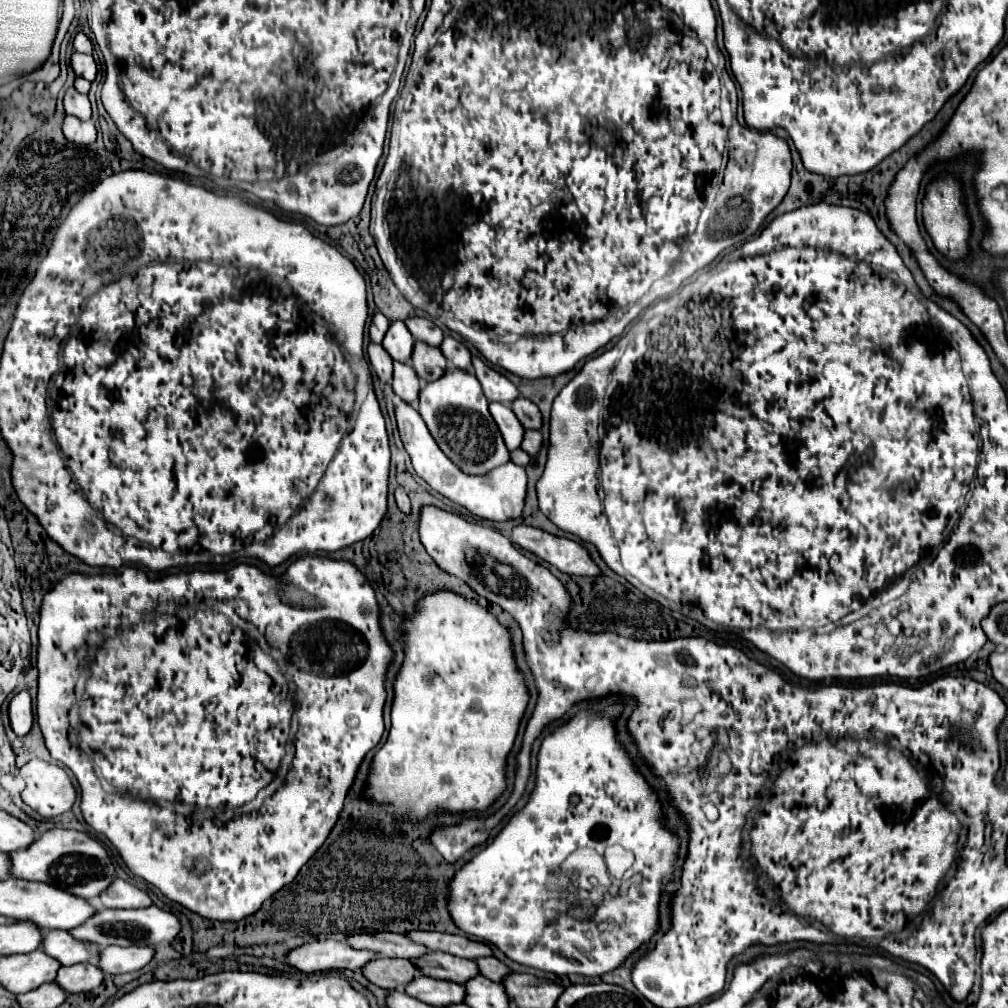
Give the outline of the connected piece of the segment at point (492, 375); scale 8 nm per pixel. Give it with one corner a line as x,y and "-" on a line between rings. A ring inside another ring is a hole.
474,357
472,359
472,367
474,367
474,375
478,377
484,395
490,403
502,403
502,405
510,405
512,401
516,401
520,397
520,391
514,383
510,383
502,373
498,373
496,369
488,367
482,359

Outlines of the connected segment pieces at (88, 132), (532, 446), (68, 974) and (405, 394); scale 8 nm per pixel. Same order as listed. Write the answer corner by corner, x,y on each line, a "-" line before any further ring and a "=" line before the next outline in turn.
68,115
64,119
62,129
64,129
64,137
72,143
84,145
84,143
94,143
96,141
96,127
94,127
92,121
82,121
78,117
=
526,431
524,435
524,441
522,441
522,449
528,453
528,455
536,455
542,447
542,433
540,431
=
78,963
70,967
62,967
58,971
56,983
66,989
68,993
82,993
92,991
104,981
104,971
96,969
94,963
=
394,363
394,393
404,399
408,405
418,405
418,395
422,389
420,379
416,377
416,371
410,365

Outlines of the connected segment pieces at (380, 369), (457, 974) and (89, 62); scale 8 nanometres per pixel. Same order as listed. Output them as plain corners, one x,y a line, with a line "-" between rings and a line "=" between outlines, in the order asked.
370,343
368,345
368,357
370,357
370,363
376,371
376,375
380,377
382,383
390,383
392,381
392,357
388,357
386,349
382,345
376,345
376,343
=
428,953
420,959
412,959
412,963
420,969
420,973
424,973
428,977
446,979
446,981
454,981
454,983
466,983
480,973
476,961
460,959
460,957
448,955
448,953
=
74,53
72,55
72,61
70,61
76,77
84,77
88,81
94,81
96,79
96,73
98,73
98,67
92,59
92,55
82,55
82,53

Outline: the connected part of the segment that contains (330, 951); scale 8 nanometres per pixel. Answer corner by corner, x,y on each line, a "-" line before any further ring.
331,933
326,938
313,940
294,949
286,961
288,965
304,971
328,971
328,969
362,969
368,961
380,957
368,949
352,949
346,945
344,933

